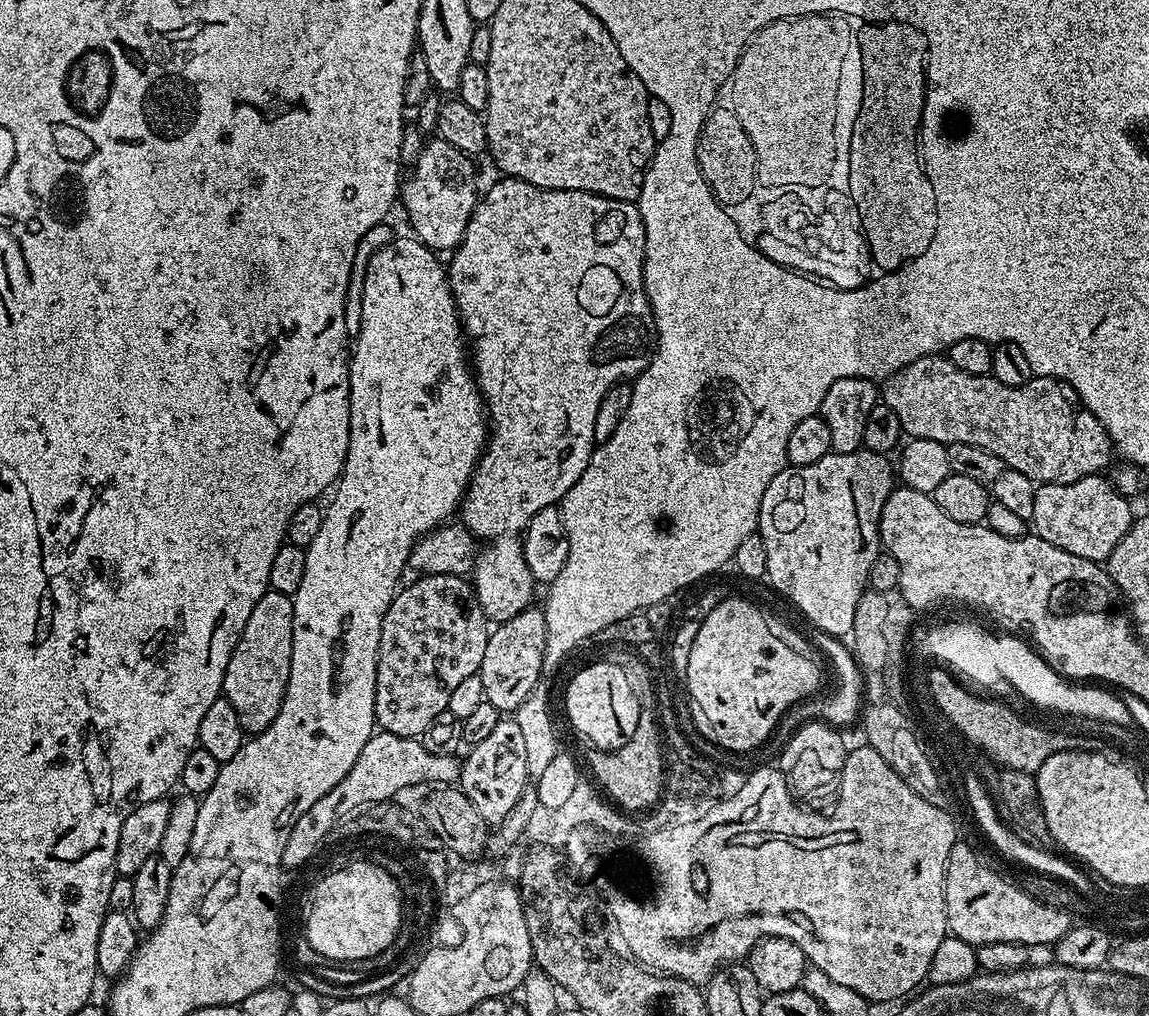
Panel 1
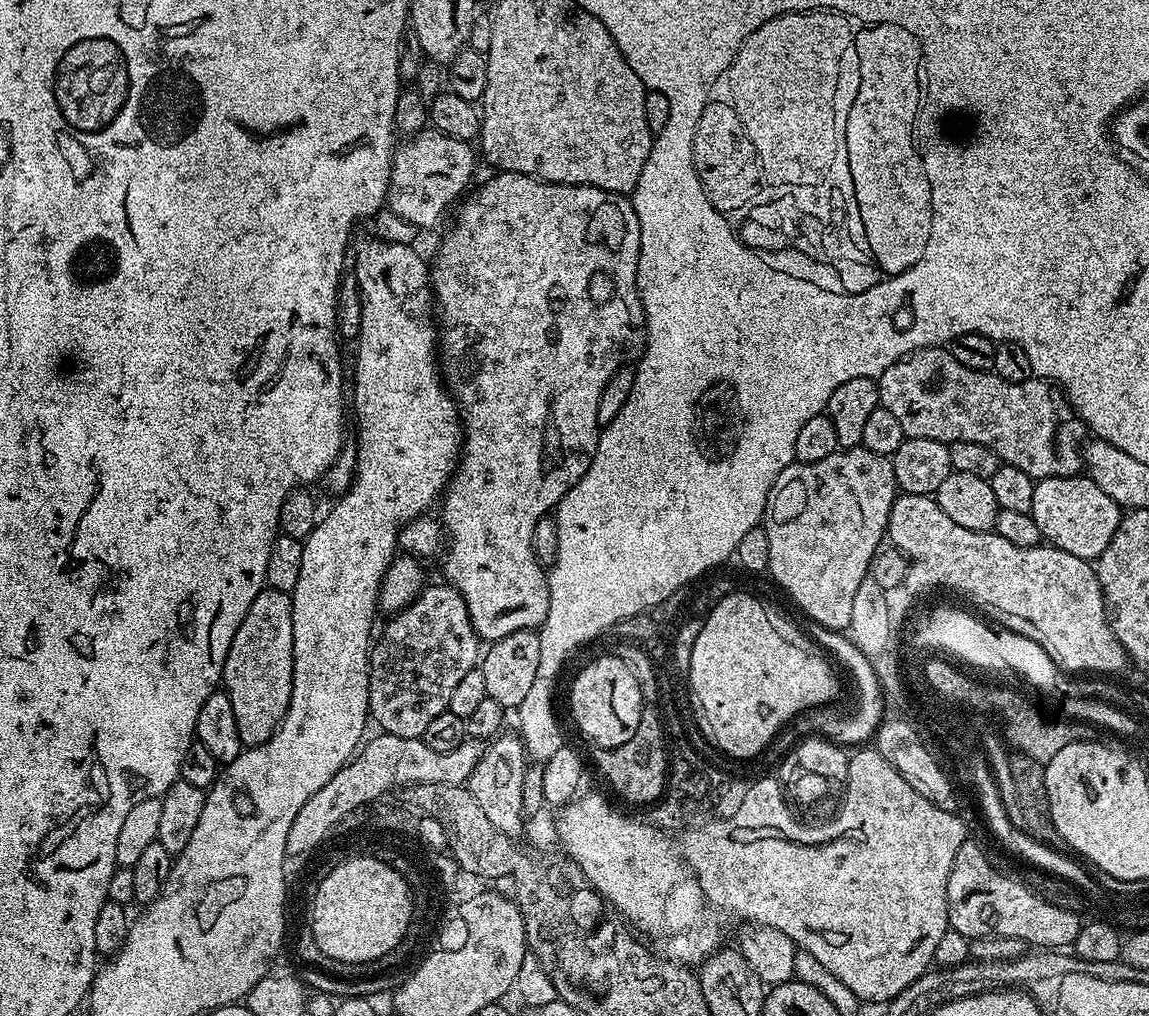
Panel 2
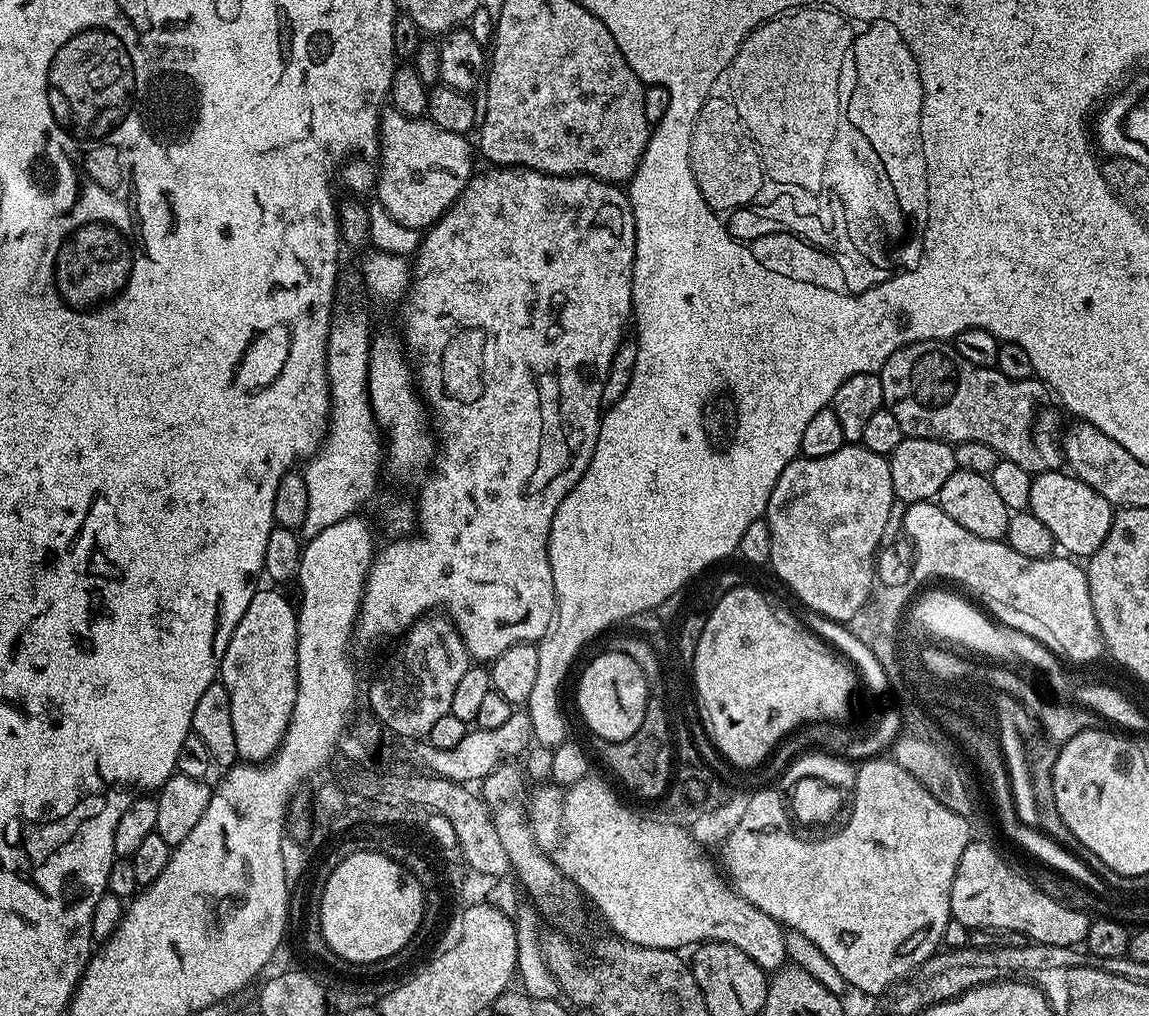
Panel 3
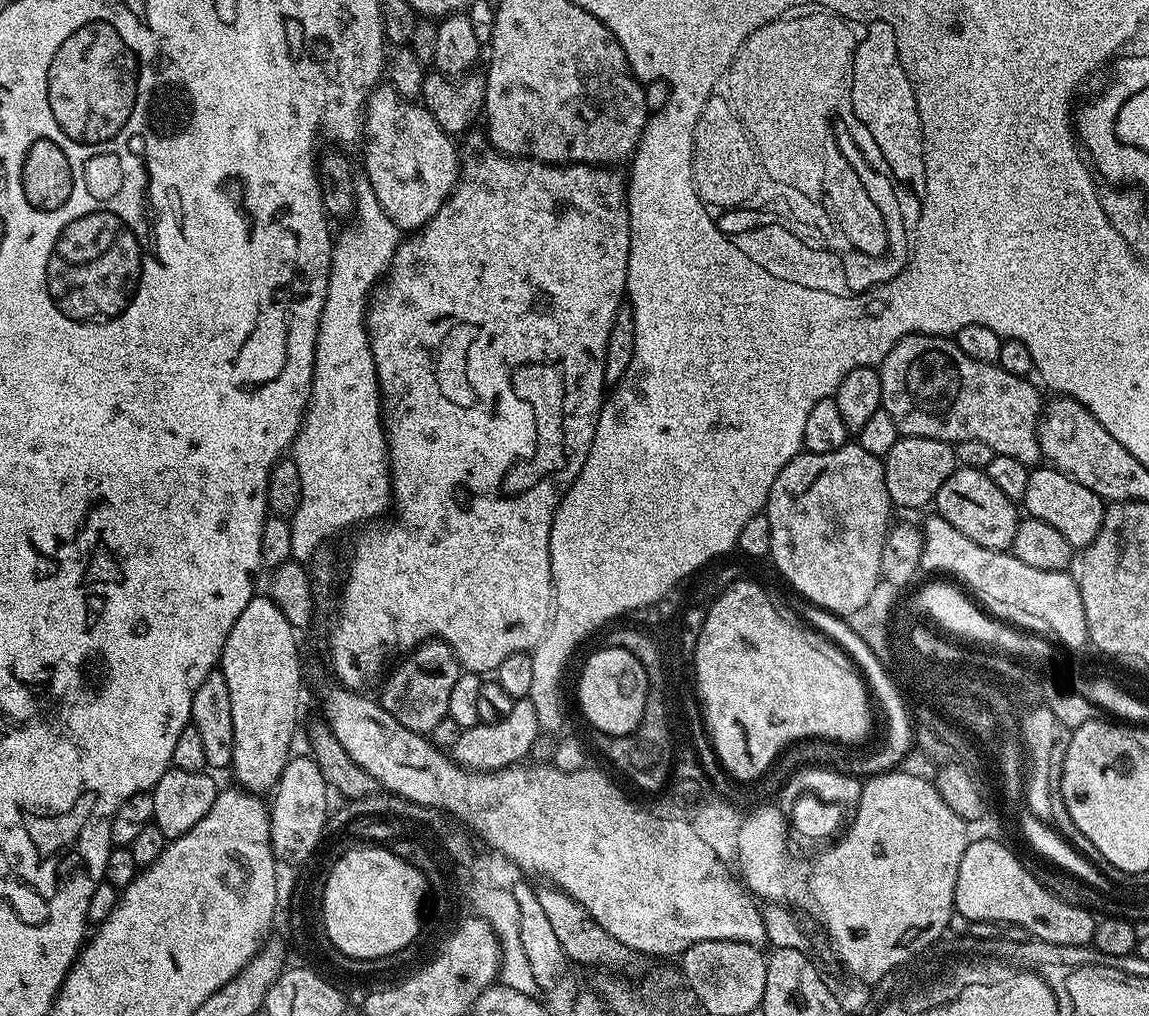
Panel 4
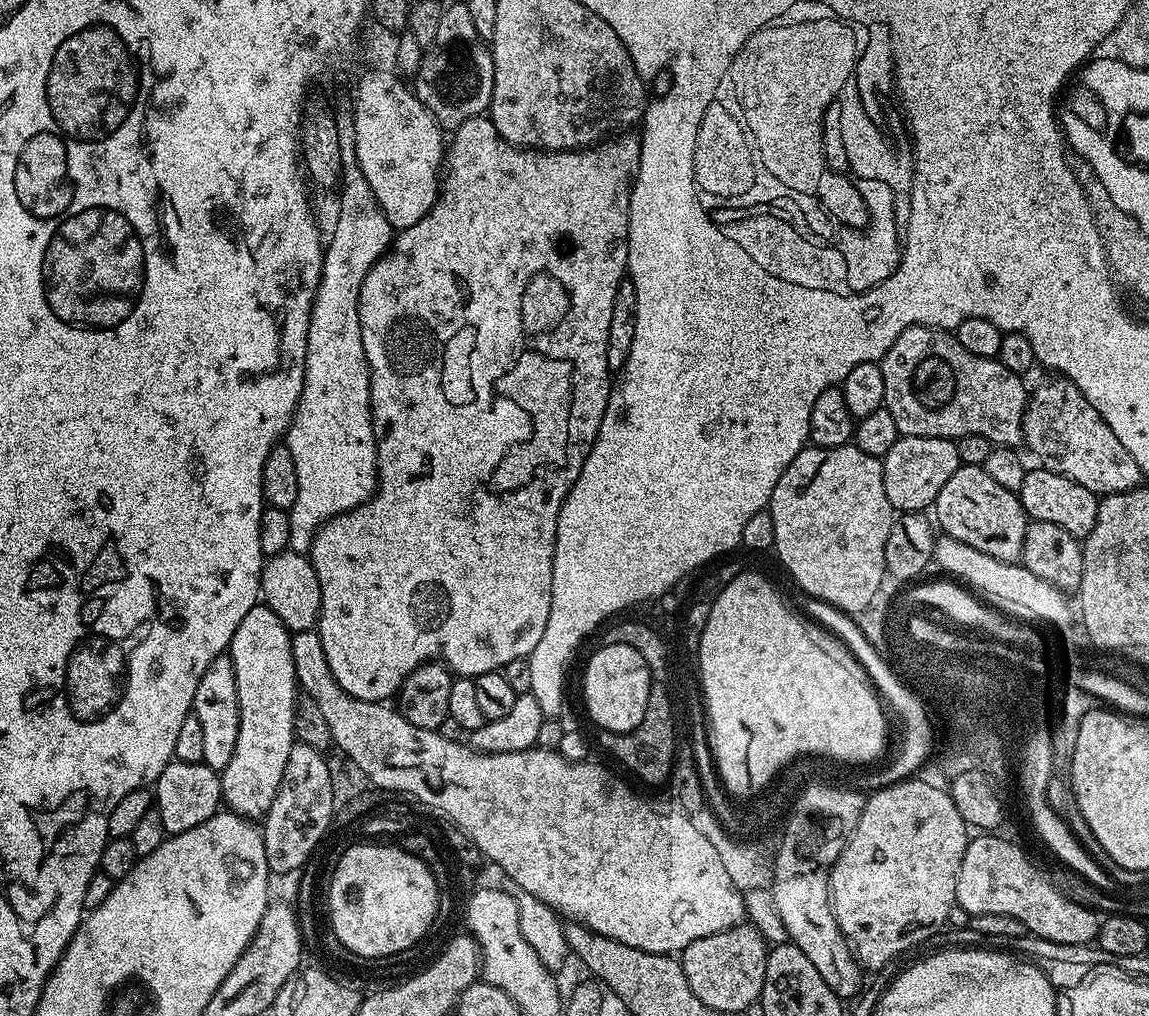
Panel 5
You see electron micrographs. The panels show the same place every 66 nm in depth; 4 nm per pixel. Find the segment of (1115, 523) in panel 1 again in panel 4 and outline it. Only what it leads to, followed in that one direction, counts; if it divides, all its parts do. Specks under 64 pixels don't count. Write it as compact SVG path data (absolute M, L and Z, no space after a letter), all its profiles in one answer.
M1047 471L1032 472L1032 480L1026 482L1026 494L1022 501L1023 511L1042 522L1050 522L1050 526L1054 526L1054 530L1058 530L1058 534L1062 534L1062 538L1070 542L1073 550L1083 550L1090 542L1094 542L1097 528L1102 526L1105 505L1098 502L1094 490L1082 488L1078 481L1066 478L1062 472Z

